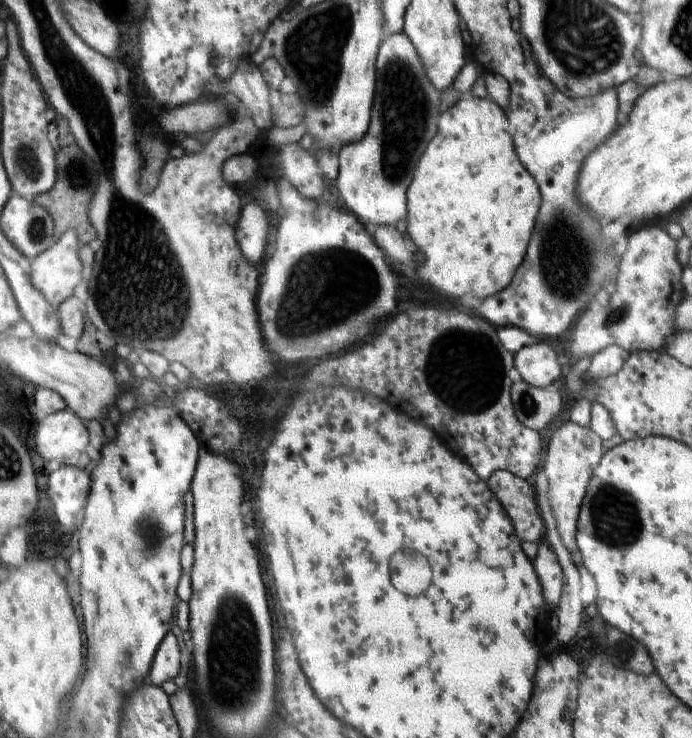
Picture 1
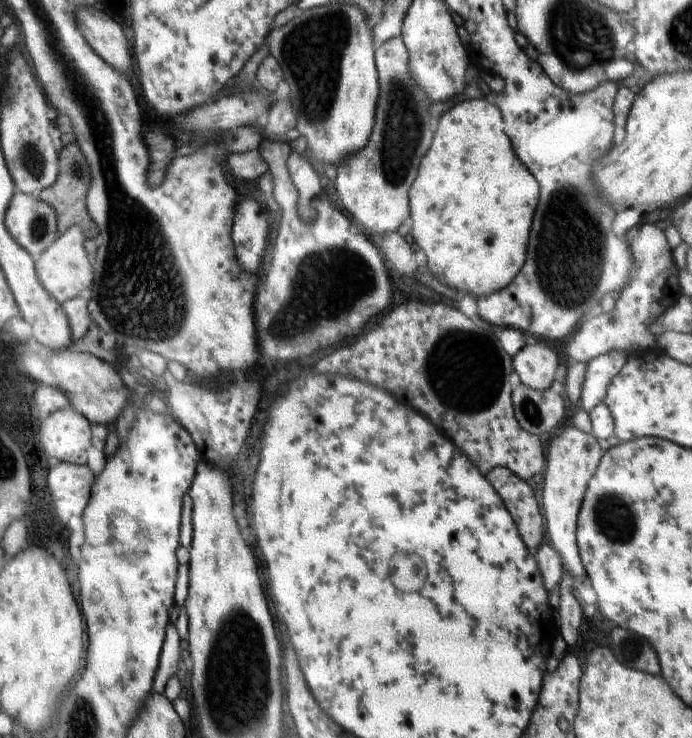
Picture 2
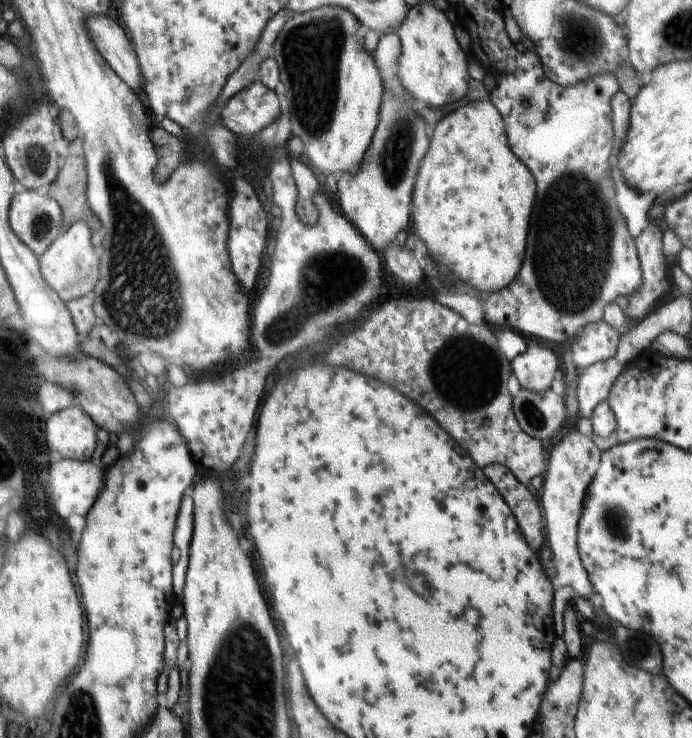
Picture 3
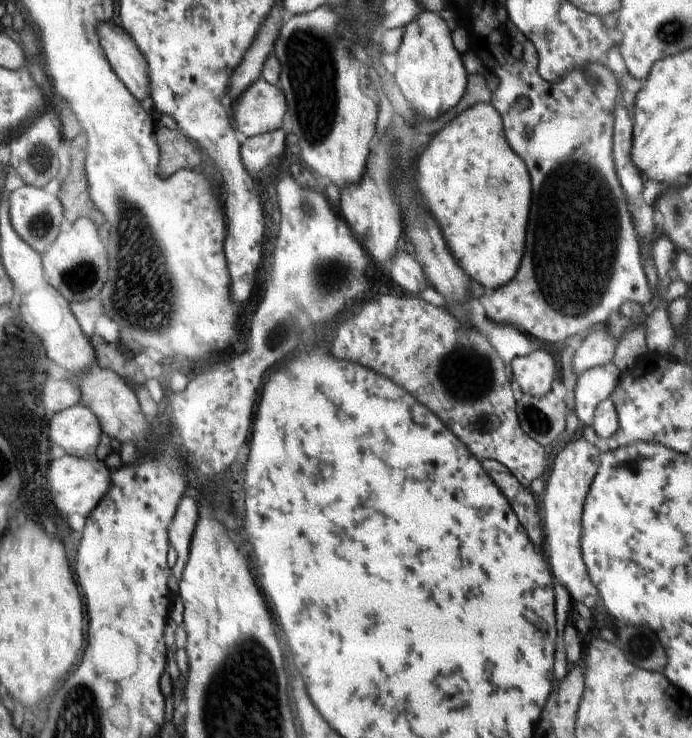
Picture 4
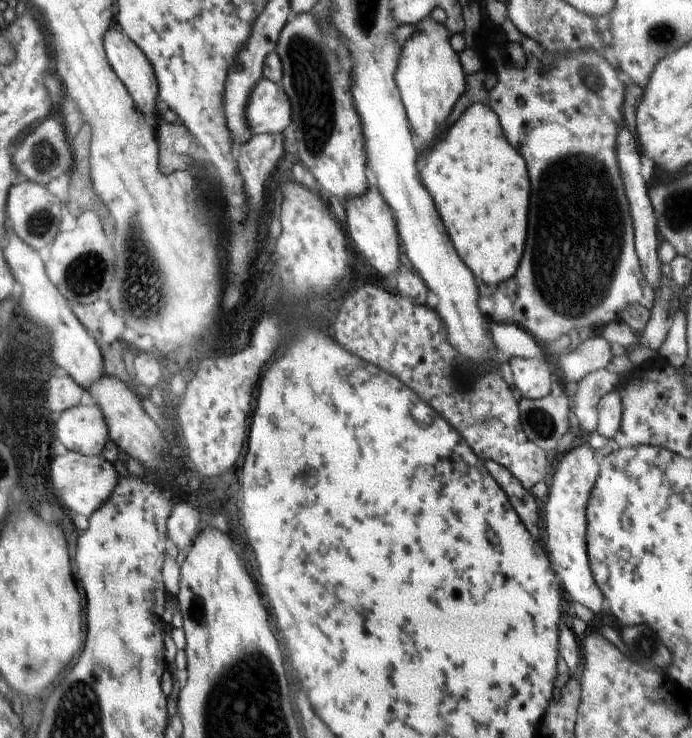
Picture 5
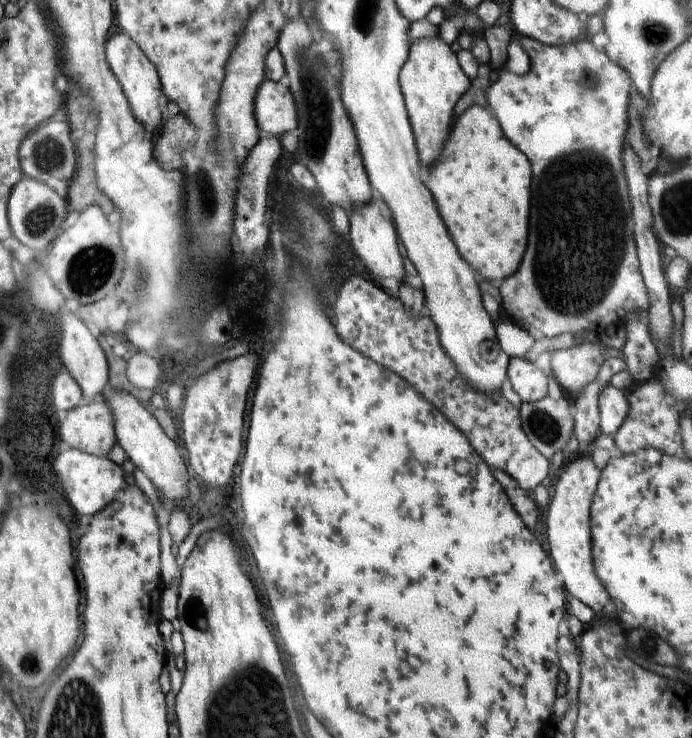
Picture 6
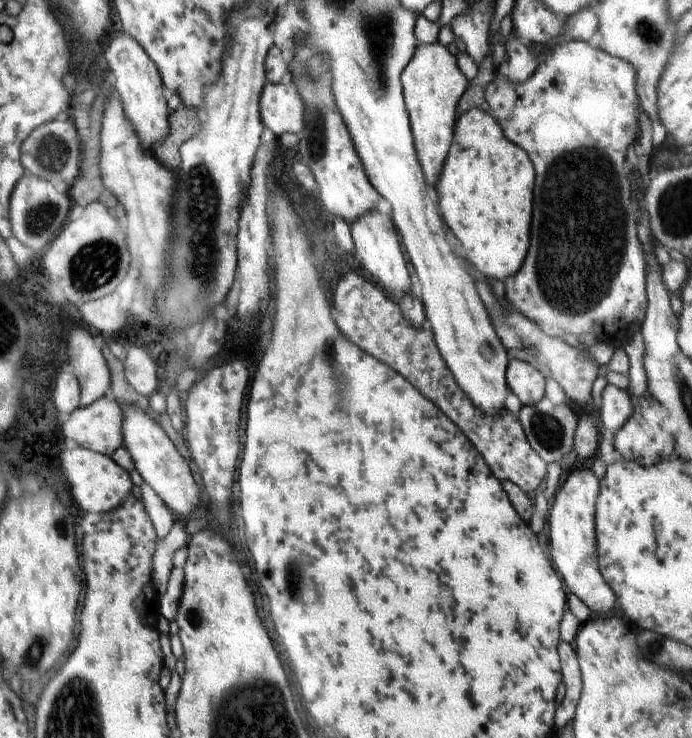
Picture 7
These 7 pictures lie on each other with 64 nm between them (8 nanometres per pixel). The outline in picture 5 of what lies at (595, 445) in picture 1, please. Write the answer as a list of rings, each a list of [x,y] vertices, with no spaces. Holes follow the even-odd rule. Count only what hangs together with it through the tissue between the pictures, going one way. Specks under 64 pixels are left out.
[[[581,444],[571,447],[562,454],[550,483],[550,492],[541,505],[541,511],[546,518],[546,532],[548,532],[547,556],[556,576],[560,579],[567,599],[590,608],[592,612],[600,612],[604,595],[594,582],[590,562],[588,562],[588,552],[586,552],[586,528],[588,528],[586,506],[600,470],[600,459],[595,451],[596,448],[593,446]]]

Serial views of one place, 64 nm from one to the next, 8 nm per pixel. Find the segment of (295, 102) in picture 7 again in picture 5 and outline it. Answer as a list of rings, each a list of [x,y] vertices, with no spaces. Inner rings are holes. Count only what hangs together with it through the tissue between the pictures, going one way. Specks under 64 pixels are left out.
[[[260,79],[246,104],[246,124],[250,134],[285,134],[292,127],[290,100],[282,85]]]

